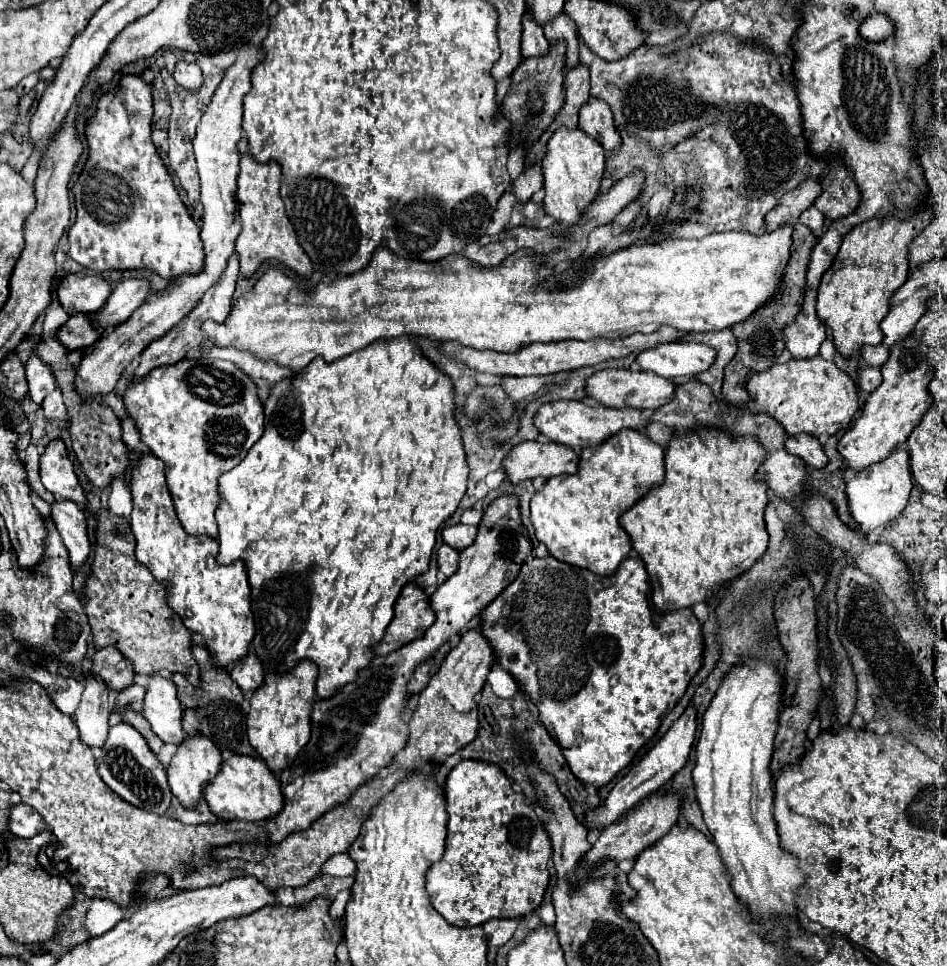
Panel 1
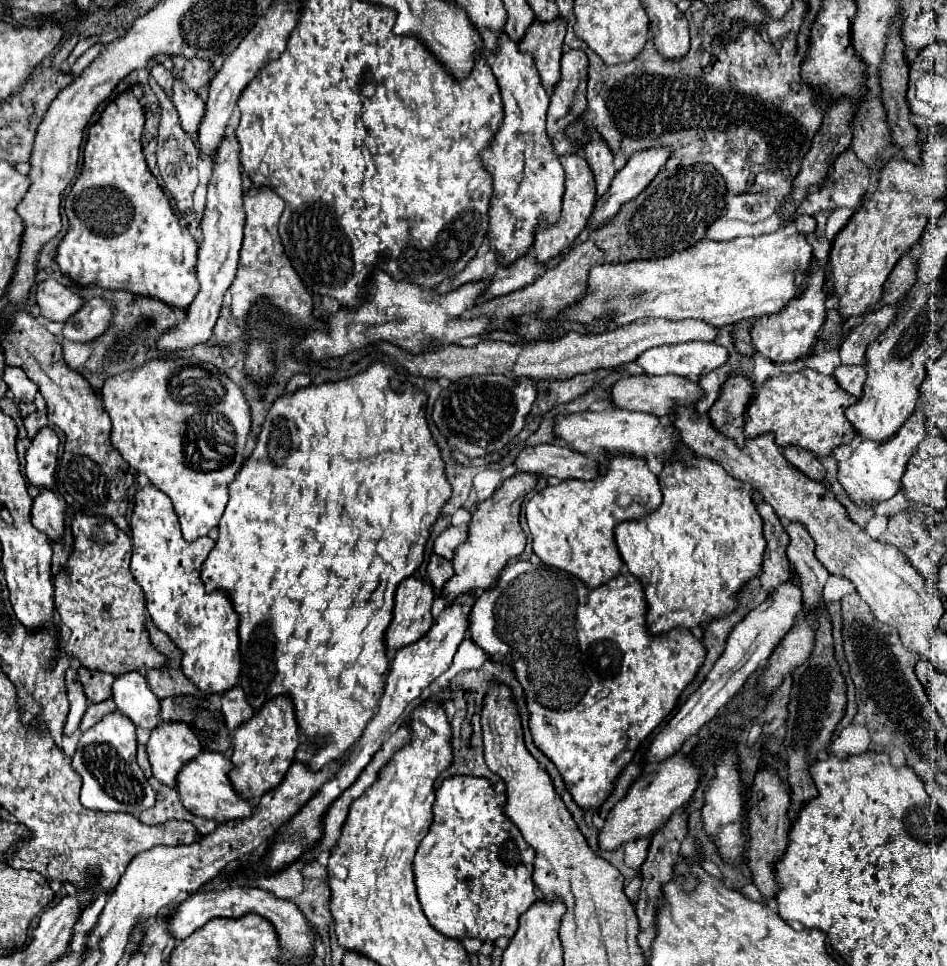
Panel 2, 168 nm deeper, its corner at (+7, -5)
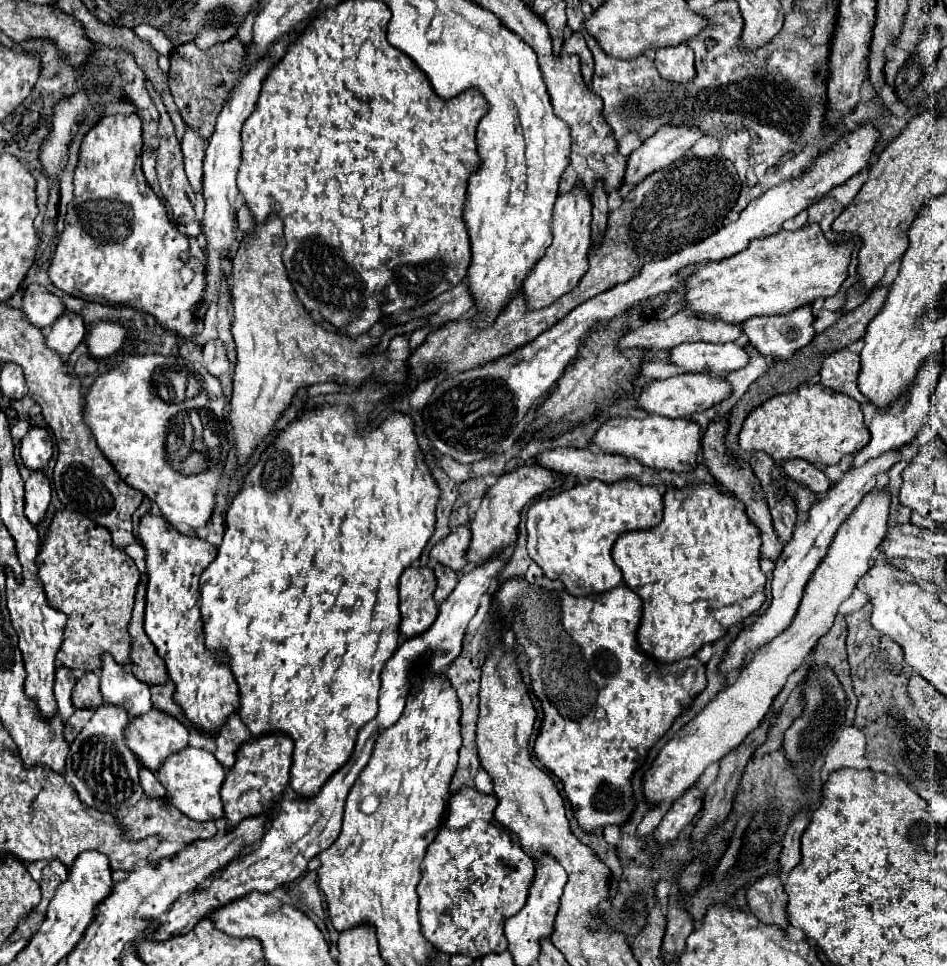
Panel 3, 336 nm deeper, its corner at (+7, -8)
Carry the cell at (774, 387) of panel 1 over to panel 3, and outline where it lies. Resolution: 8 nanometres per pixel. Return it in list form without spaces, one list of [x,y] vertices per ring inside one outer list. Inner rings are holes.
[[[802,384],[796,392],[778,394],[770,398],[768,402],[764,402],[762,406],[758,406],[748,414],[742,432],[738,436],[738,442],[744,450],[748,452],[762,450],[770,454],[776,462],[784,462],[782,464],[784,474],[816,494],[824,494],[830,488],[828,478],[816,466],[826,468],[830,464],[838,464],[842,456],[860,452],[860,448],[868,444],[868,440],[870,432],[864,426],[860,404],[854,398],[840,394],[836,390],[828,390],[820,384],[814,386]],[[792,458],[802,458],[802,460],[792,460]]]

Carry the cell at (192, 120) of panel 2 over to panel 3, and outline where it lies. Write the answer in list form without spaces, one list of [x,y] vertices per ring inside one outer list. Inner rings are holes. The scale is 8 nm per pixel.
[[[186,128],[184,140],[182,140],[182,154],[184,154],[184,166],[186,166],[188,182],[196,194],[202,194],[200,184],[202,184],[204,148],[206,148],[206,142],[192,128]]]

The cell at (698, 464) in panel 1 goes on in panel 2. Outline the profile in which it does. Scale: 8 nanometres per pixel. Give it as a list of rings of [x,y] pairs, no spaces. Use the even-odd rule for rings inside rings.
[[[696,457],[696,465],[690,465],[690,467],[688,467],[686,461],[672,461],[672,463],[664,465],[664,469],[658,475],[658,479],[660,479],[660,487],[662,487],[662,493],[664,493],[662,505],[656,511],[648,513],[646,517],[640,517],[640,519],[634,519],[634,521],[622,521],[614,529],[622,561],[626,563],[628,571],[632,575],[636,575],[642,581],[642,585],[644,585],[644,595],[646,595],[646,603],[648,603],[646,623],[648,623],[648,631],[654,633],[654,635],[670,631],[674,627],[692,629],[694,625],[704,625],[708,619],[718,619],[718,617],[728,615],[736,607],[736,595],[738,595],[740,587],[748,579],[752,579],[754,575],[760,573],[760,569],[762,569],[762,555],[764,555],[764,549],[766,549],[766,539],[762,535],[762,517],[758,515],[756,505],[752,503],[752,491],[742,481],[736,481],[736,477],[732,477],[718,461],[712,461],[712,459],[706,459],[706,457]]]

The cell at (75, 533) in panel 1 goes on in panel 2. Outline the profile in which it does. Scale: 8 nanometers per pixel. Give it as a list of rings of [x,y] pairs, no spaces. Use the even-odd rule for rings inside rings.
[[[42,489],[32,503],[32,525],[46,533],[52,541],[64,537],[64,515],[66,515],[66,501],[56,493]]]

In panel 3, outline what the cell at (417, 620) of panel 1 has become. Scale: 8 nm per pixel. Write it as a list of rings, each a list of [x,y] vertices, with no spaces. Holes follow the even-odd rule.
[[[410,566],[400,576],[400,636],[412,638],[428,630],[438,616],[438,604],[432,594],[436,576],[428,566]]]

